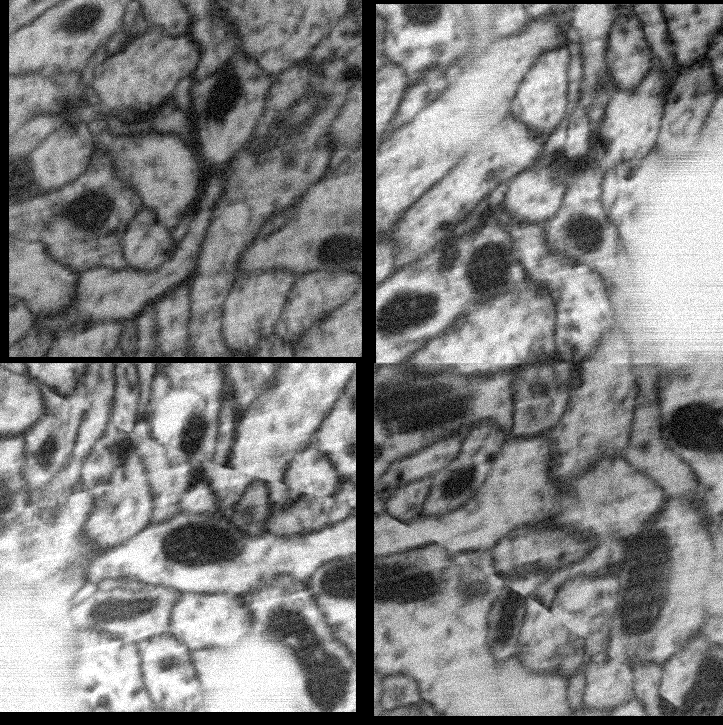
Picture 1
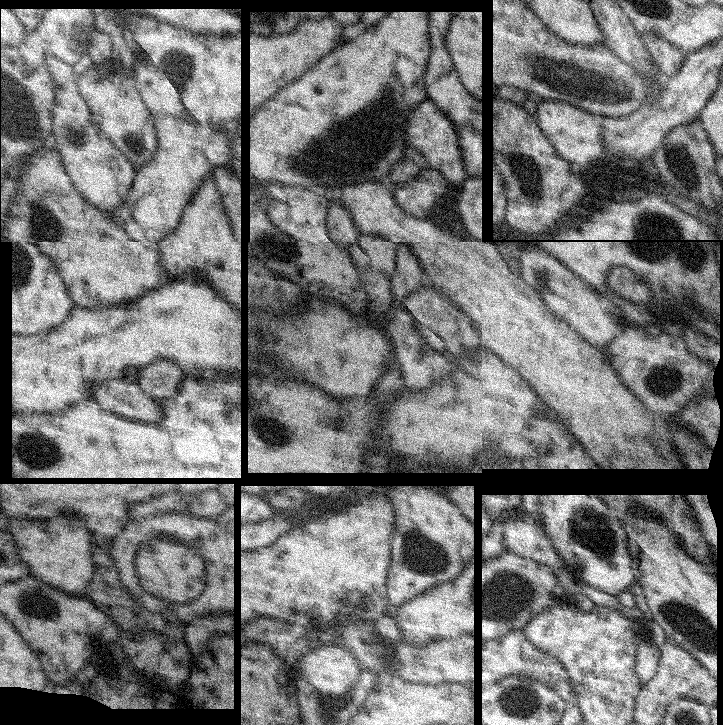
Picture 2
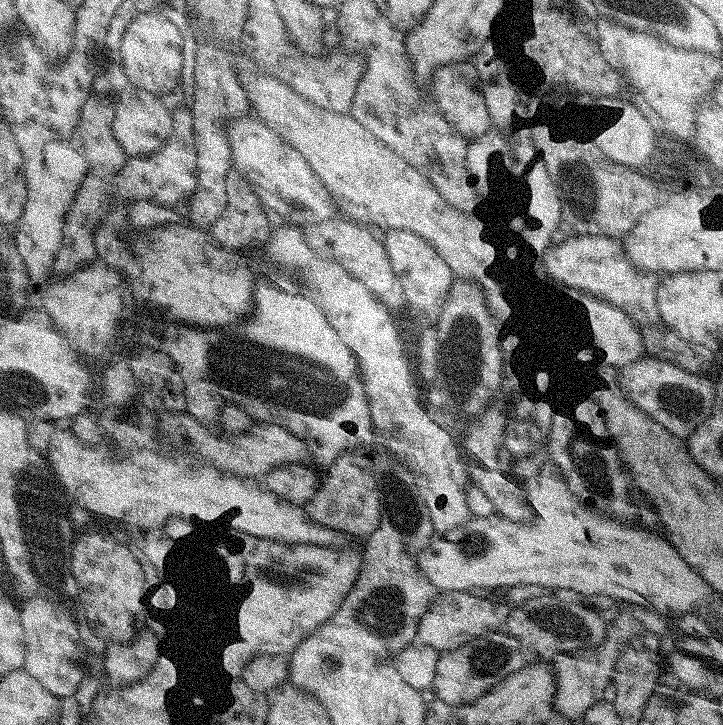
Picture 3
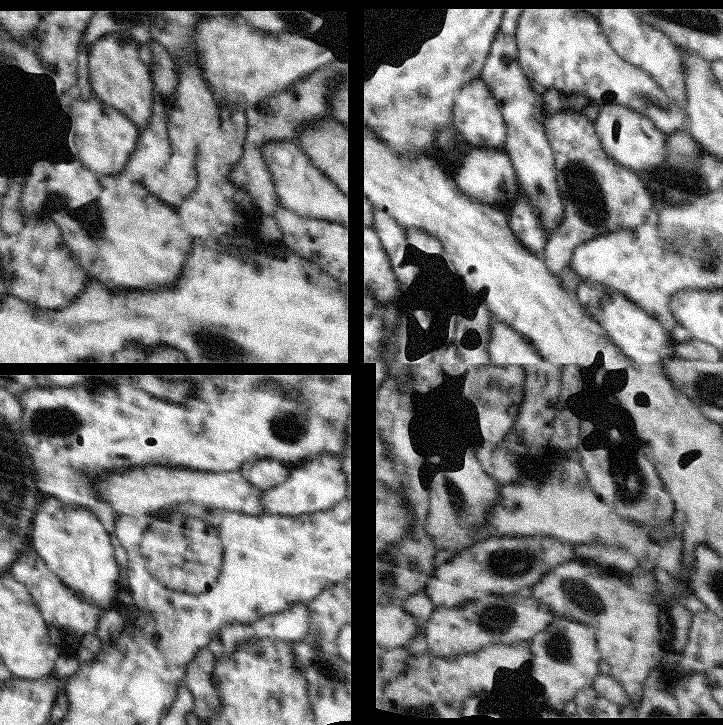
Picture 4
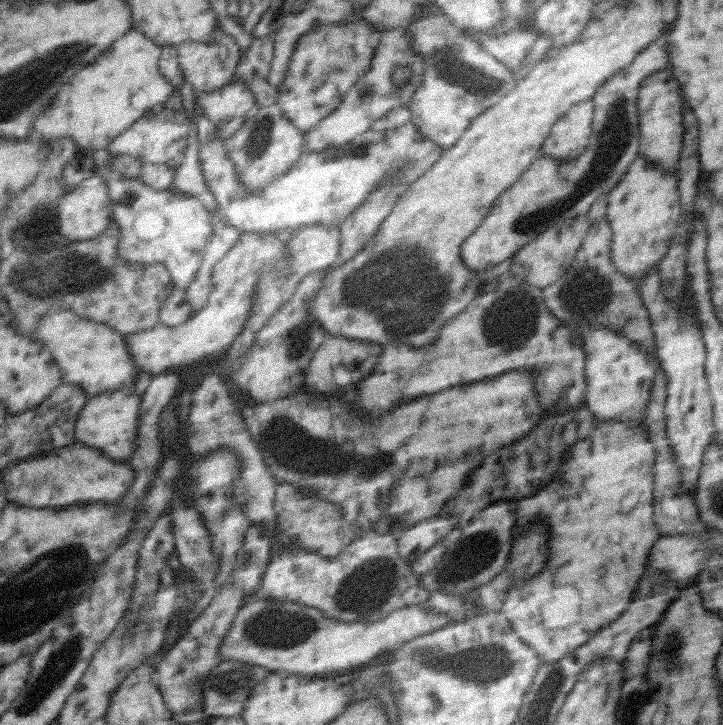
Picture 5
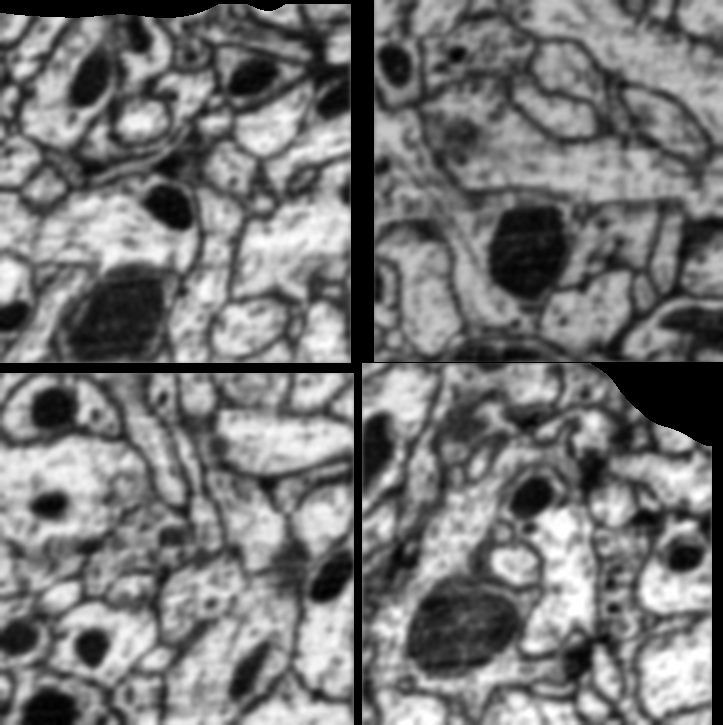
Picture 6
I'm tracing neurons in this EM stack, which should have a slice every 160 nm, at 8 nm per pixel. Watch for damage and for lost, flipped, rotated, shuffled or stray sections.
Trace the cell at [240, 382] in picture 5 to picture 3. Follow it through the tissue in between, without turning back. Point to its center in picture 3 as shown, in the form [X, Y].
[427, 277]

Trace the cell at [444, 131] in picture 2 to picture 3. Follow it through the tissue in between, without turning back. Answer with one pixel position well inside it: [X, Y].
[459, 92]

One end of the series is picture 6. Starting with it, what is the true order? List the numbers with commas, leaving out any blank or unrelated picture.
6, 5, 1, 3, 4, 2

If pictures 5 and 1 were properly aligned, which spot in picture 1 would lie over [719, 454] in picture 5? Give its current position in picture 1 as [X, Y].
[699, 385]

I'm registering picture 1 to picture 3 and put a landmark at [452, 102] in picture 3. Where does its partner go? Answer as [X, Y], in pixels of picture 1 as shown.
[230, 139]

